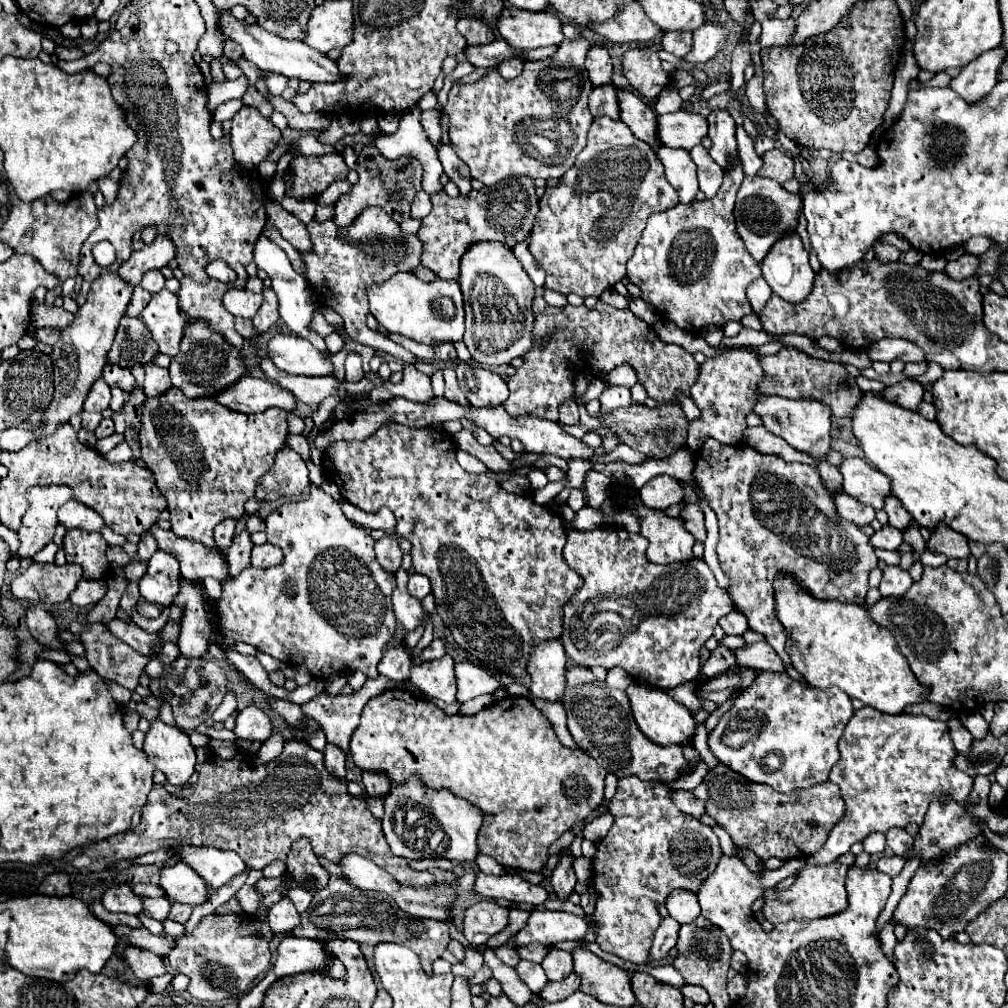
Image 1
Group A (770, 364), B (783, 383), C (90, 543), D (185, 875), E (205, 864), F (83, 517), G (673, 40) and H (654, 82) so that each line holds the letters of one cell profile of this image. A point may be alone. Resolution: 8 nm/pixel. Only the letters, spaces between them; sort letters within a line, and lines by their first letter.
A B
C
D
E
F
G
H

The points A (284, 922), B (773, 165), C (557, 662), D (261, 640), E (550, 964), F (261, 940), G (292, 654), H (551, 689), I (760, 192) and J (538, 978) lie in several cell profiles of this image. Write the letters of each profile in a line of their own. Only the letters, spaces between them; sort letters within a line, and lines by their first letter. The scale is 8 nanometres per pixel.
A
B
C H
D G
E
F
I
J

